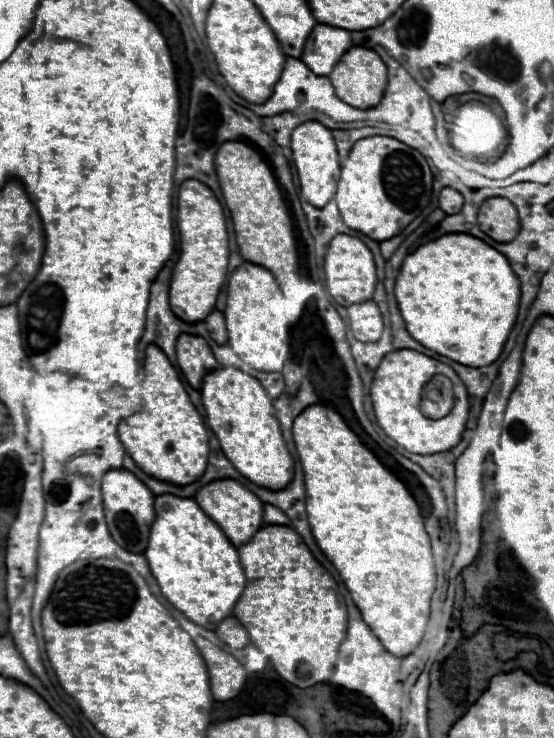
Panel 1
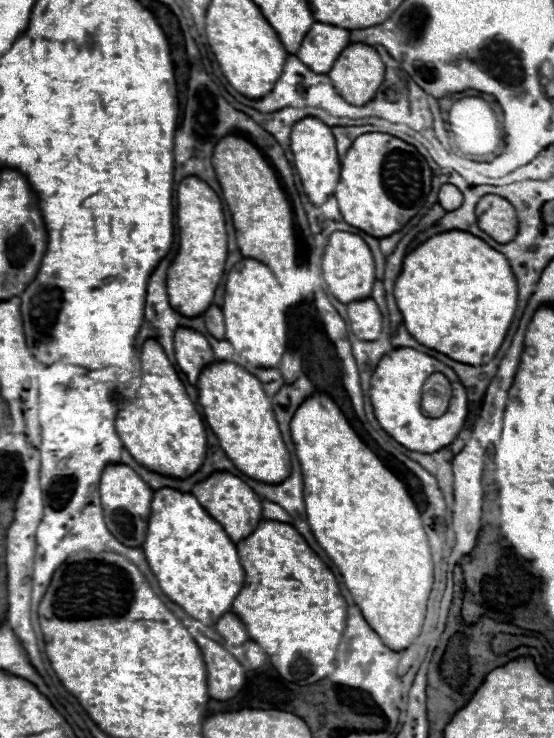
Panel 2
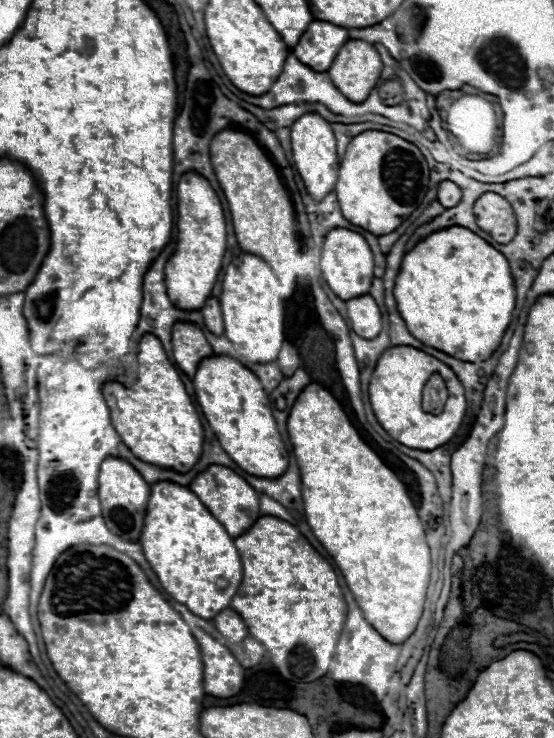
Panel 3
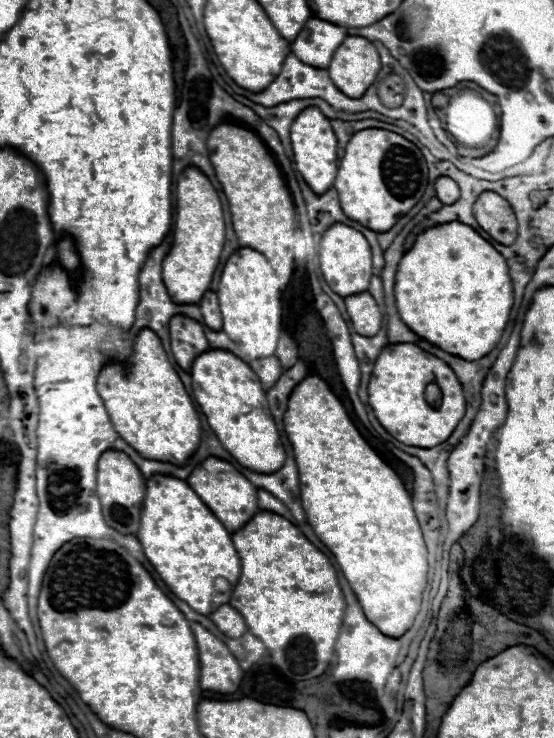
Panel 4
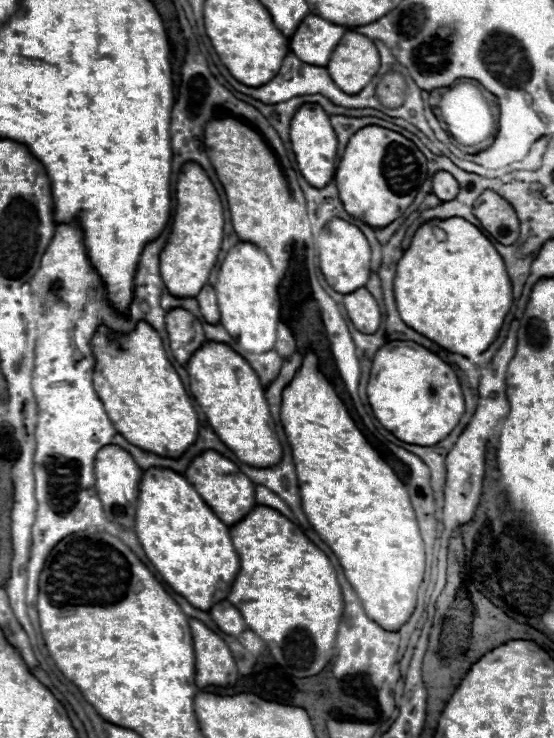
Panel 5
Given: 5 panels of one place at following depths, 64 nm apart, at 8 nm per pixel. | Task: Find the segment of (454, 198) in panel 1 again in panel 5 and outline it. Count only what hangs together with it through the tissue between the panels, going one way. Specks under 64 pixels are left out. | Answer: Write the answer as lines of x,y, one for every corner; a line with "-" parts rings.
436,172
432,176
432,190
434,194
444,202
444,200
454,200
458,194
458,182
452,174
448,172

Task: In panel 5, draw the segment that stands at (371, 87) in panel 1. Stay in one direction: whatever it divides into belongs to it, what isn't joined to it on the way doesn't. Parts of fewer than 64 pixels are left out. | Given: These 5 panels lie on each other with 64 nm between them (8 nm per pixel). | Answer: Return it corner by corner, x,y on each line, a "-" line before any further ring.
348,30
326,68
338,88
358,94
378,74
380,56
370,38

